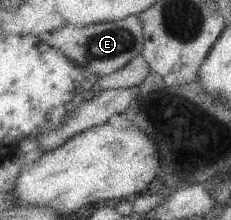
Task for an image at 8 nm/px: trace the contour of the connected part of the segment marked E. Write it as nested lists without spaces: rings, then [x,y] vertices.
[[[137,16],[124,17],[120,20],[91,24],[85,27],[65,25],[61,29],[43,32],[36,36],[43,43],[59,49],[61,55],[73,59],[73,63],[91,71],[93,75],[97,75],[99,78],[121,69],[135,55],[139,55],[143,47],[141,21],[137,19]]]

